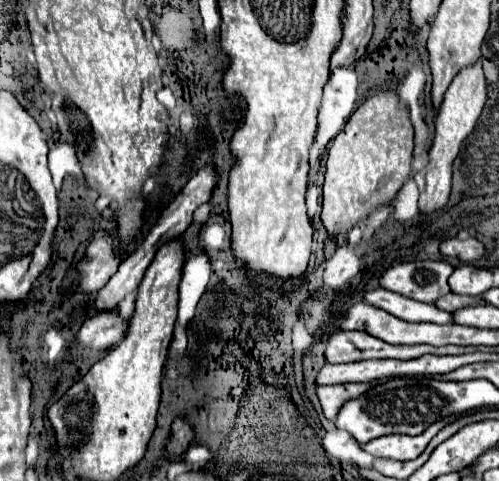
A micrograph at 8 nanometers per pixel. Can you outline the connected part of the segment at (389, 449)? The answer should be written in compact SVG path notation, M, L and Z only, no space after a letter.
M435 421L435 425L431 425L431 429L427 429L427 433L421 435L385 435L385 437L377 437L365 445L361 445L361 449L373 457L387 457L387 459L395 459L395 461L411 461L417 459L427 443L445 427L445 421Z

